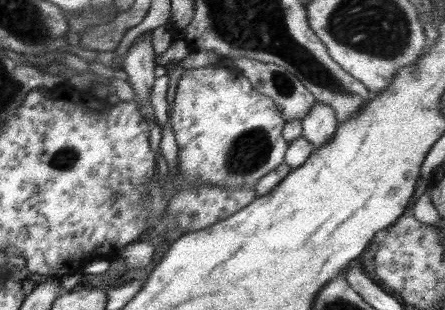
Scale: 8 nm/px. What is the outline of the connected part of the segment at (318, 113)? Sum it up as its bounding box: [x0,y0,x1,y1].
[302,101,338,148]

